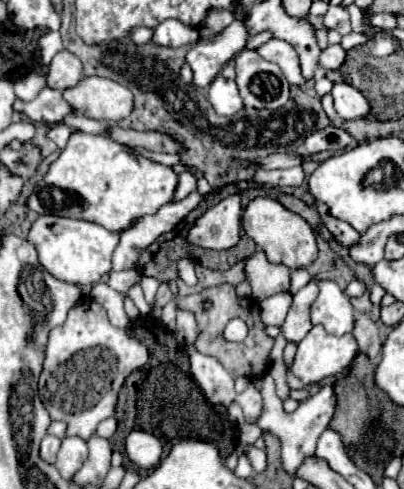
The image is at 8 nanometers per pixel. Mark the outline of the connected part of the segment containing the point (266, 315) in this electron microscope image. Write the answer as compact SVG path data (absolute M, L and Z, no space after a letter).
M275 294L269 296L267 300L261 302L261 320L263 324L273 324L273 326L281 326L287 310L291 306L291 294Z

